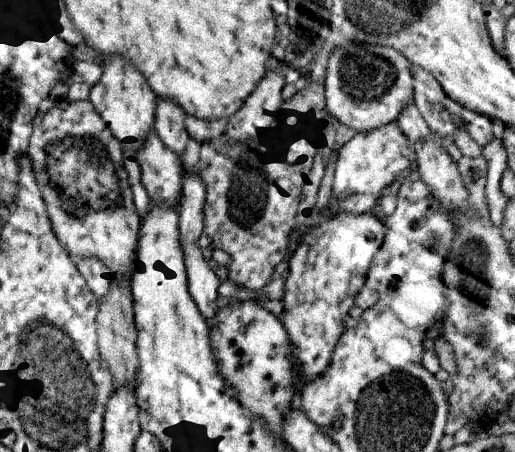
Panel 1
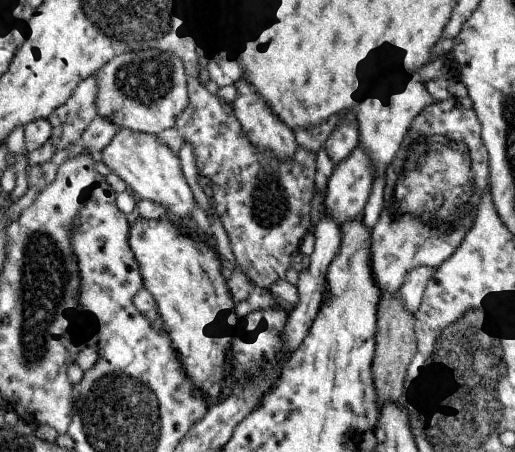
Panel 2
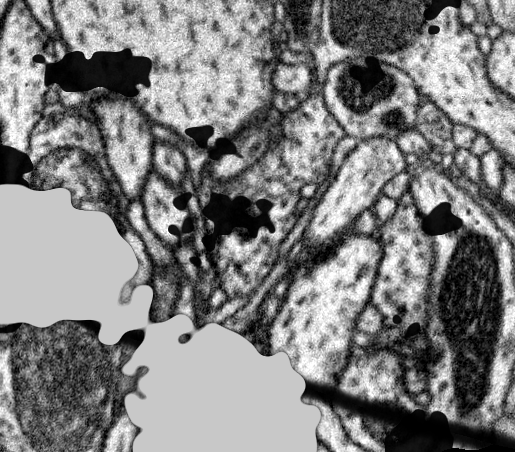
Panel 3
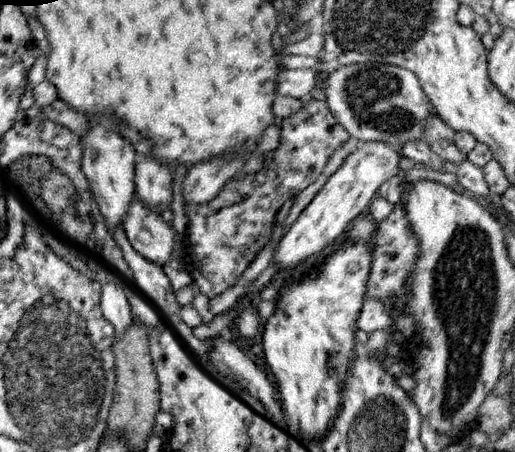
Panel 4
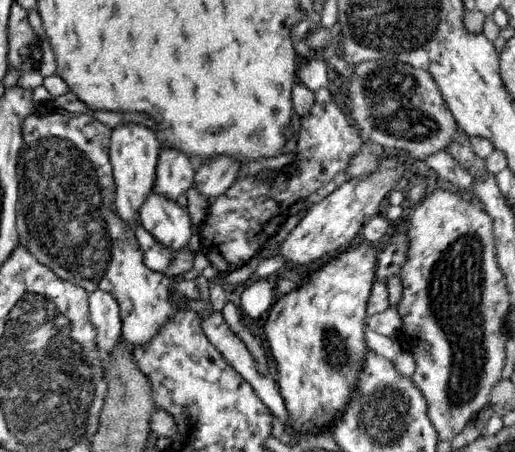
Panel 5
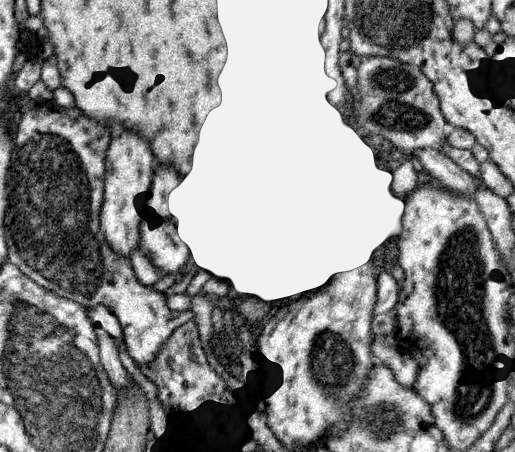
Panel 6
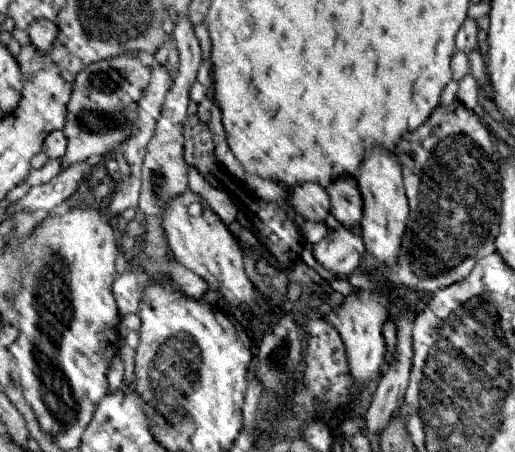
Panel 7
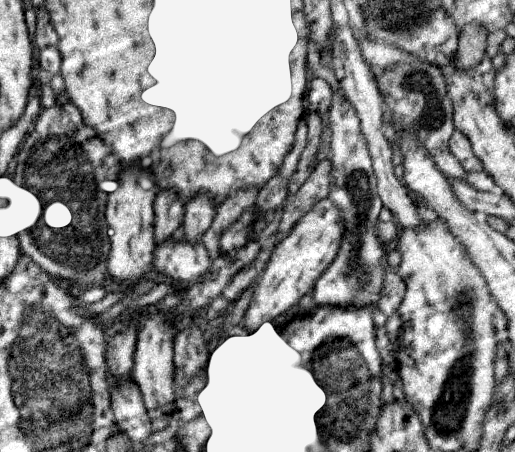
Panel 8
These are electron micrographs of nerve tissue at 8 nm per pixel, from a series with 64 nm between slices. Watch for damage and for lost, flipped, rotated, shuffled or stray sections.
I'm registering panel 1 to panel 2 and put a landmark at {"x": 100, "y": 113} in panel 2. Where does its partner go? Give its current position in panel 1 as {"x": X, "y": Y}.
{"x": 414, "y": 113}

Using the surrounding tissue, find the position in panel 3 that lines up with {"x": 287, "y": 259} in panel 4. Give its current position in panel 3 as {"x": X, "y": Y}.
{"x": 302, "y": 253}

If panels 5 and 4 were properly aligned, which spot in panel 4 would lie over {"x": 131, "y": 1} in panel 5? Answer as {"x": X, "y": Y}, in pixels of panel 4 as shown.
{"x": 121, "y": 8}

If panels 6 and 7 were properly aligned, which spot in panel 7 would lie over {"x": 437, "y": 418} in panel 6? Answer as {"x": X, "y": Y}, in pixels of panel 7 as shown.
{"x": 86, "y": 414}

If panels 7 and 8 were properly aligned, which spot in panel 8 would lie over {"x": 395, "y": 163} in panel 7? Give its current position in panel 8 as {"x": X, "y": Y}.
{"x": 119, "y": 163}

